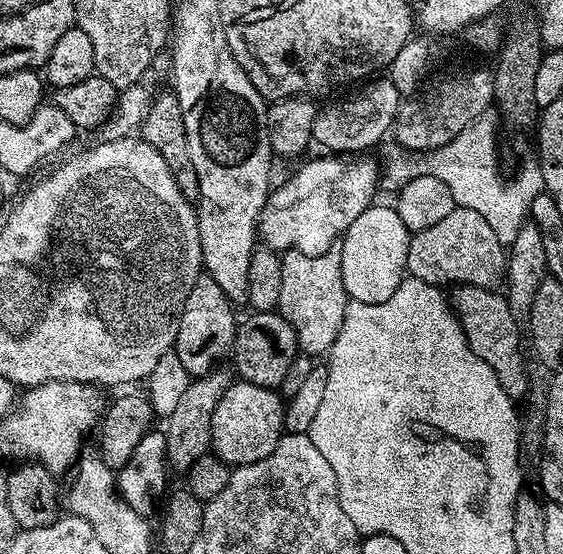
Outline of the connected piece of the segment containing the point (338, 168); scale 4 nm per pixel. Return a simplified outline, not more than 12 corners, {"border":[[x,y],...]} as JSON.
{"border":[[323,156],[274,187],[270,250],[324,254],[372,205],[371,156]]}

